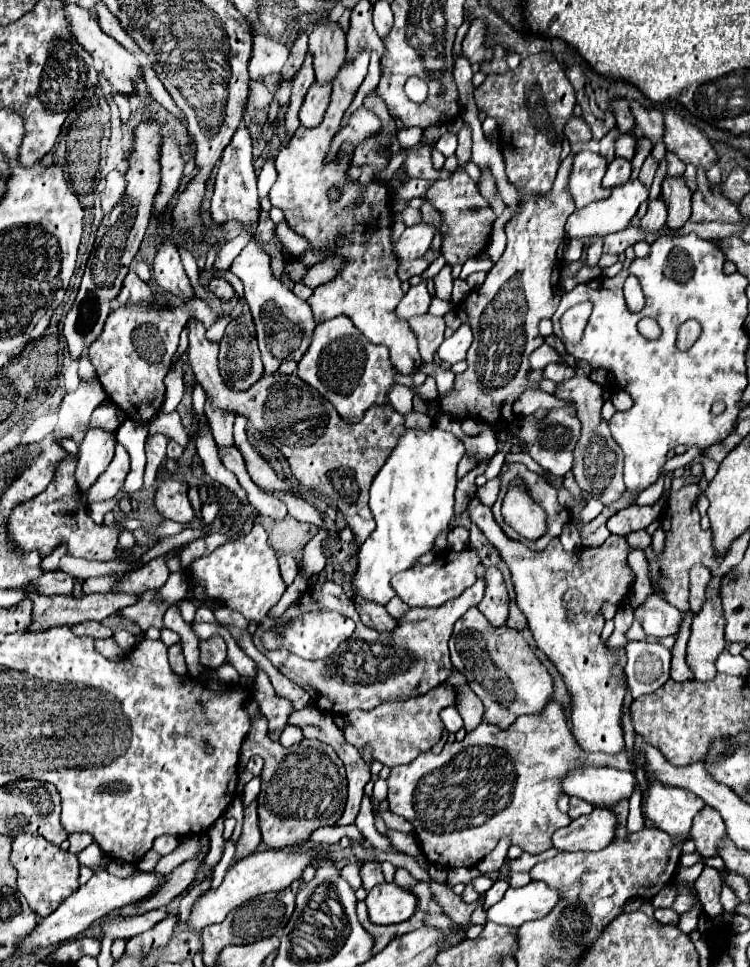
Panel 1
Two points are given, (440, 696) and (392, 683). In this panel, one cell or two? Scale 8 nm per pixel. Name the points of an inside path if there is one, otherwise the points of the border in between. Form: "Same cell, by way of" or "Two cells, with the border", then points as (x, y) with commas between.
Two cells, with the border (346, 716), (354, 710), (370, 711), (386, 702), (406, 701), (407, 699), (424, 695), (440, 684), (444, 684)

